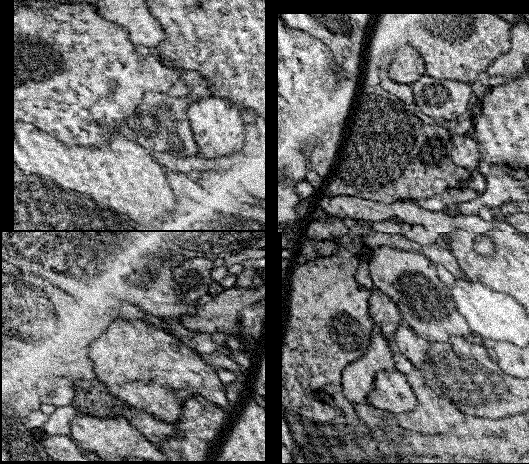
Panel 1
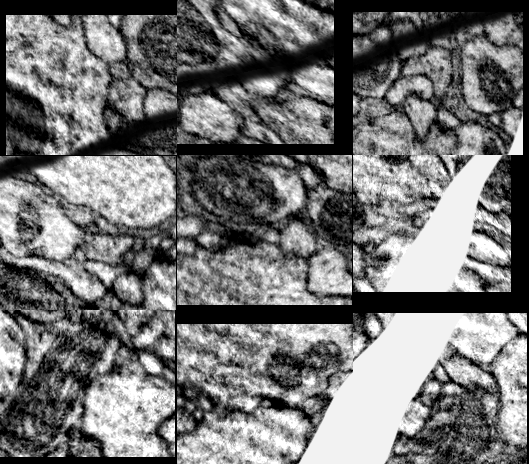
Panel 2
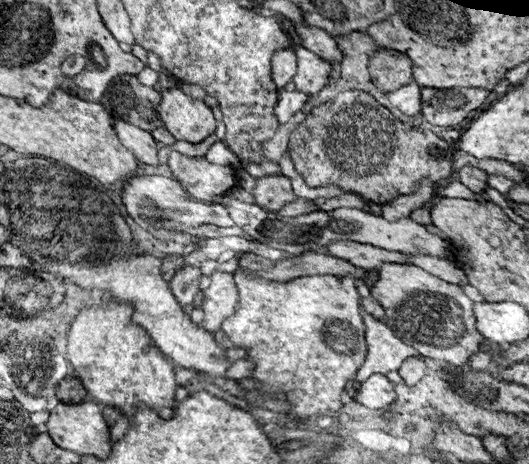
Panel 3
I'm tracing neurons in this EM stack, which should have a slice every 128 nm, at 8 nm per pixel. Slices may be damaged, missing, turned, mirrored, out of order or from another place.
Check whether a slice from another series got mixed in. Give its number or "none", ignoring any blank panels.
none

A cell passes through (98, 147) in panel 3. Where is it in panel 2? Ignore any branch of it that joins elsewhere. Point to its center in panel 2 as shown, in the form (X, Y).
(126, 183)

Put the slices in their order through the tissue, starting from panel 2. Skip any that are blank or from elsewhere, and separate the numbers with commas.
2, 1, 3

